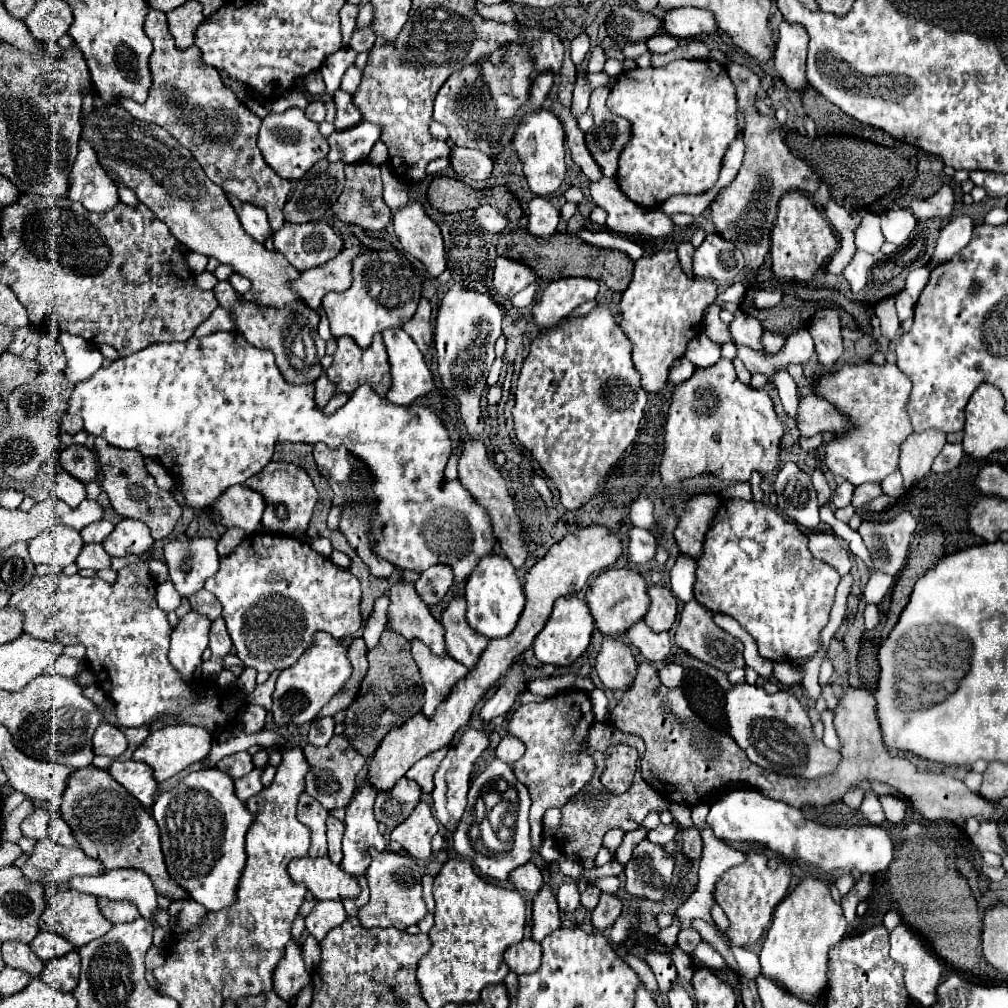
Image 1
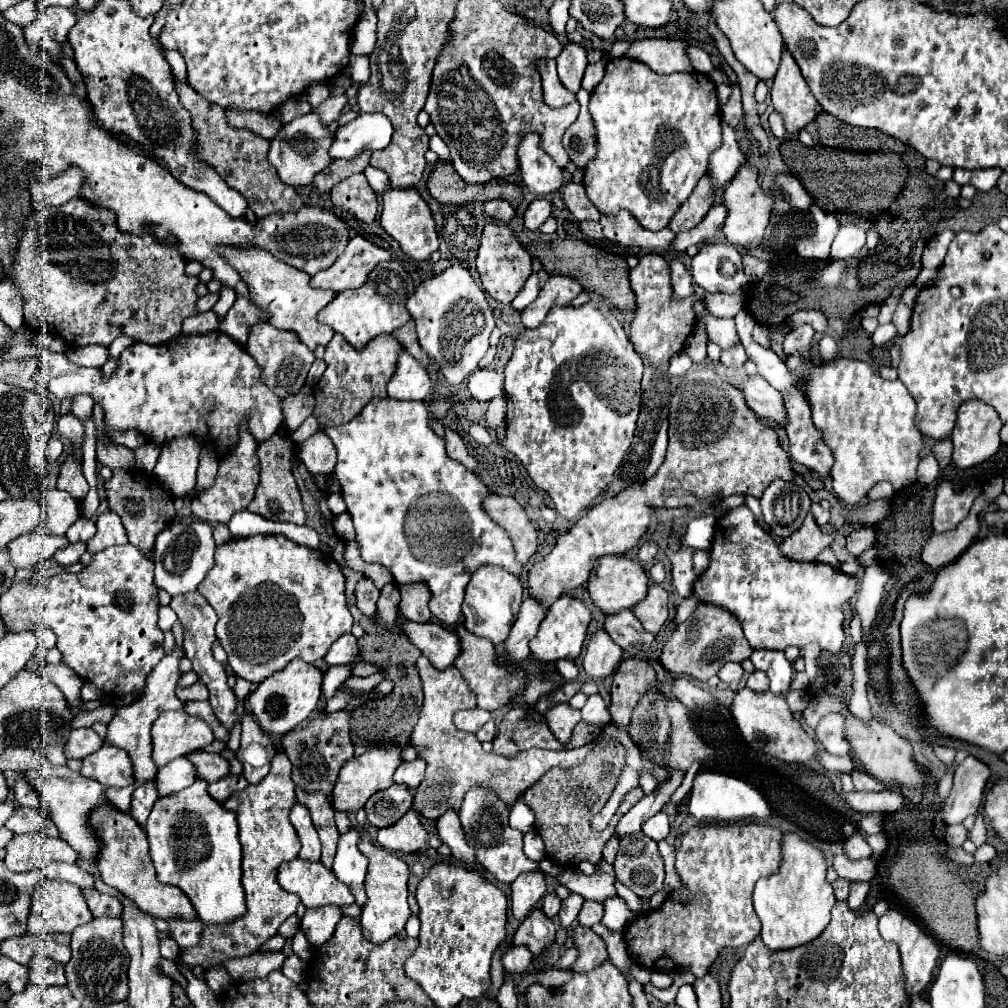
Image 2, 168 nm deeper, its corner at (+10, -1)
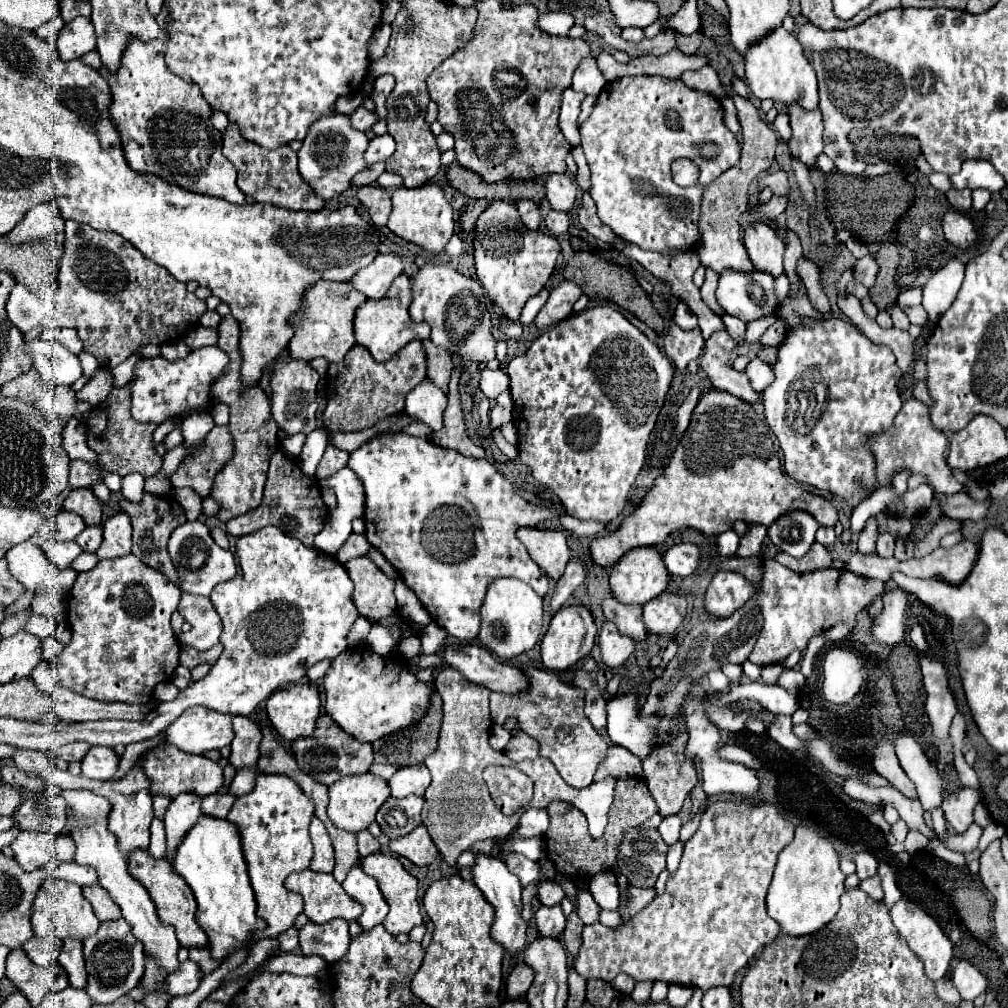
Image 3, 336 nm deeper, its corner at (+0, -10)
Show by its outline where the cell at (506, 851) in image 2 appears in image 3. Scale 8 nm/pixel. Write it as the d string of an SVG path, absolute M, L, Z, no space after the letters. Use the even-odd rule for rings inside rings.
M510 853L504 859L506 859L504 865L508 867L510 873L514 873L520 879L522 887L528 887L530 883L536 883L536 881L542 879L542 869L536 861L530 861L530 859L526 859L524 855L518 855L518 853L516 855Z

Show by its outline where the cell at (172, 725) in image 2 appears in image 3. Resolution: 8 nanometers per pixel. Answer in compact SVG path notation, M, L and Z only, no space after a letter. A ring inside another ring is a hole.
M208 707L186 709L166 729L166 741L190 755L202 755L210 749L222 749L232 743L232 737L232 715Z

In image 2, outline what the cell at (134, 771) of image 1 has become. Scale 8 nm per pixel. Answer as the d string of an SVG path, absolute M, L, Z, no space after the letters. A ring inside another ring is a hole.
M104 744L96 754L88 754L82 758L80 774L92 780L98 780L102 786L128 786L134 782L132 778L132 762L124 750L116 746Z

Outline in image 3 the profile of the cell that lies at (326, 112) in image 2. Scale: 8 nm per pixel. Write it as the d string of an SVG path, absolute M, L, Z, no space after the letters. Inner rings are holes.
M360 105L360 107L350 115L350 121L352 121L352 127L354 127L354 129L366 131L366 129L370 129L370 127L378 121L378 117L376 117L372 111L368 111L364 105Z

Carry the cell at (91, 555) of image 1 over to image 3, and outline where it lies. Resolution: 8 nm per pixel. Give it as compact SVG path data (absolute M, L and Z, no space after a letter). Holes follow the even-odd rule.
M38 541L38 543L46 549L46 553L48 553L50 561L54 563L56 569L66 569L66 567L70 567L72 561L82 553L82 547L78 547L74 541L70 541L70 543Z

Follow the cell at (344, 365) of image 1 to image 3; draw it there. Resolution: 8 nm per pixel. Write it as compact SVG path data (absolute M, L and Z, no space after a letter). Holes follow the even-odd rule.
M410 341L392 359L378 363L360 345L354 345L344 361L328 367L328 405L324 409L322 421L324 431L332 433L352 433L376 425L388 415L400 415L404 411L404 395L410 393L426 377L426 355L420 341Z

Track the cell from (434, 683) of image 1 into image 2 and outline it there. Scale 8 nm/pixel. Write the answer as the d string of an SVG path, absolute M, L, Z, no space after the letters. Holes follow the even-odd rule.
M420 656L418 660L418 672L424 684L424 706L420 712L420 720L412 732L412 746L418 750L420 758L428 764L426 766L426 774L424 780L420 782L416 796L414 796L414 810L424 816L426 820L436 822L444 812L460 810L460 802L464 800L464 794L474 786L490 787L498 798L502 798L504 804L512 806L520 794L524 794L532 784L536 784L550 768L560 766L560 768L576 768L584 762L586 754L590 750L594 750L600 742L604 740L616 740L624 746L626 750L626 764L620 772L620 778L616 782L614 792L610 794L608 802L604 804L604 808L596 814L596 818L592 818L592 828L594 830L604 830L604 826L608 826L610 818L614 816L614 812L618 810L622 798L626 792L630 792L634 786L638 786L638 768L644 766L648 770L652 770L654 778L658 784L664 782L666 772L658 770L656 766L650 766L648 762L640 760L638 750L634 748L634 742L630 740L630 736L626 734L626 730L620 730L616 724L608 724L600 736L594 742L588 742L586 746L578 748L578 750L542 750L542 748L530 748L526 752L520 752L516 758L506 758L501 755L486 753L482 750L482 744L478 742L478 738L470 732L462 732L454 726L452 716L458 710L464 708L476 708L476 694L468 688L468 682L462 678L462 674L456 668L446 668L446 670L436 670L426 656Z

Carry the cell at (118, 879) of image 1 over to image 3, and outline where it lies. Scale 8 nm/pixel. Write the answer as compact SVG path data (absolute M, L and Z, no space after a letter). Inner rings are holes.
M58 863L58 867L54 869L54 875L58 879L76 883L80 887L88 887L88 885L98 883L96 871L92 867L84 867L84 865L78 865L78 863Z

